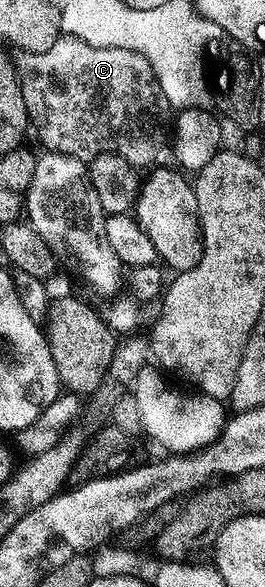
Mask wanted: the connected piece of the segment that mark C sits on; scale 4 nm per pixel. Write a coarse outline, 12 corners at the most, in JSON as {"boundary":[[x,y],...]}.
{"boundary":[[61,36],[16,58],[47,151],[173,163],[153,66]]}

